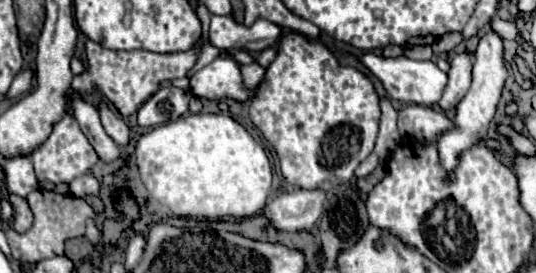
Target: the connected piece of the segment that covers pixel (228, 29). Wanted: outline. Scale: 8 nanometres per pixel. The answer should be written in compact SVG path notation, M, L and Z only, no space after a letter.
M211 17L209 27L209 43L217 49L247 49L247 51L263 51L275 45L282 36L279 25L267 19L257 19L253 27L245 27L235 23L231 17Z

